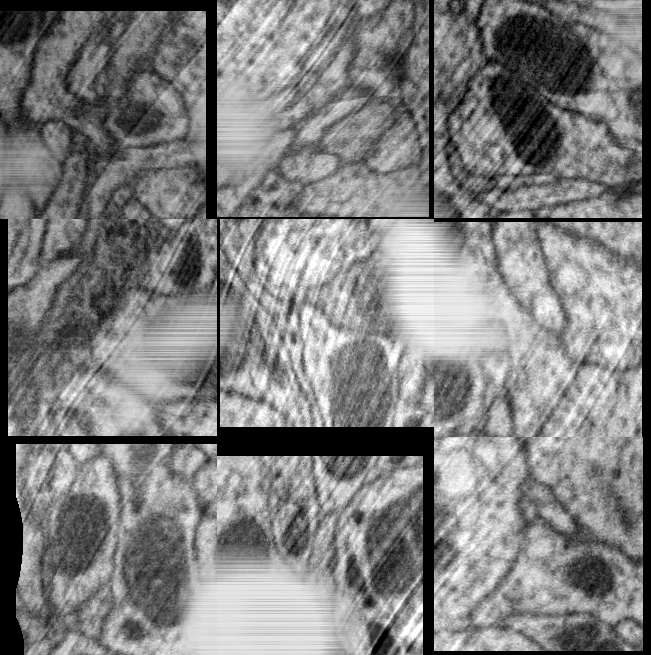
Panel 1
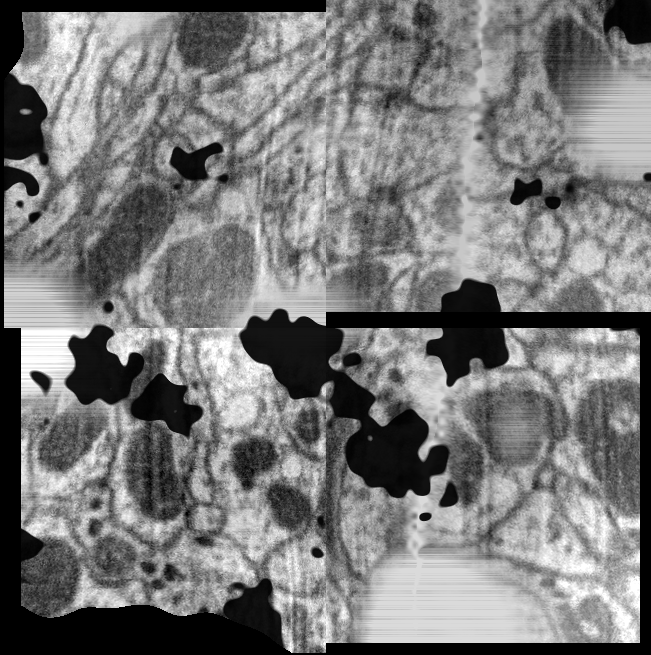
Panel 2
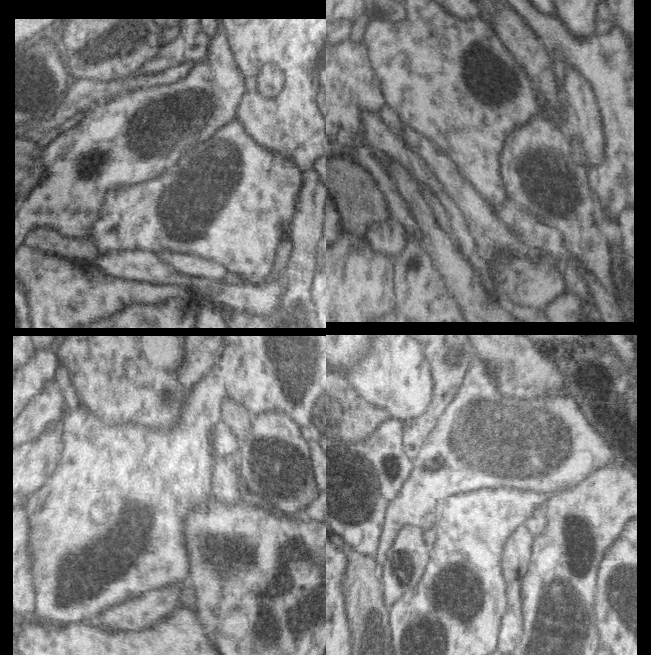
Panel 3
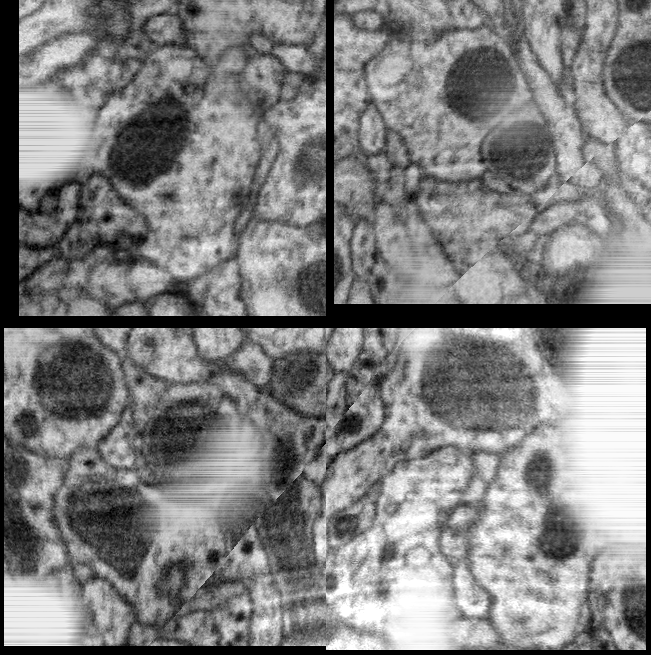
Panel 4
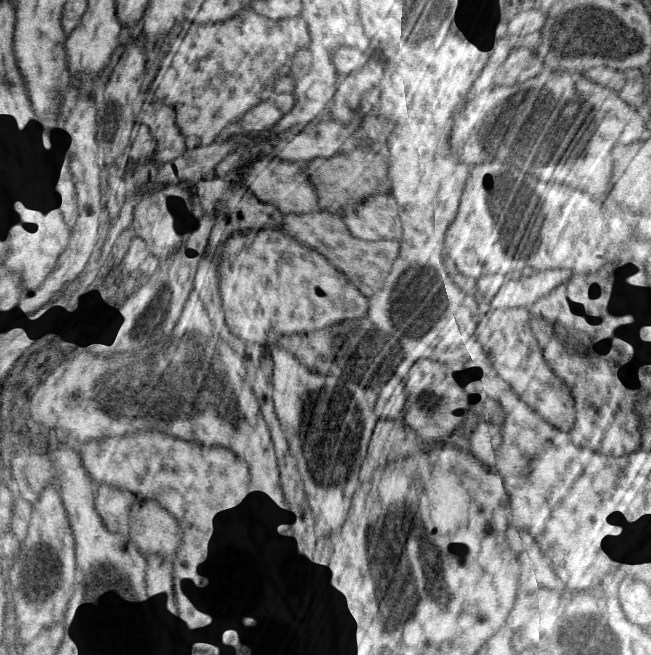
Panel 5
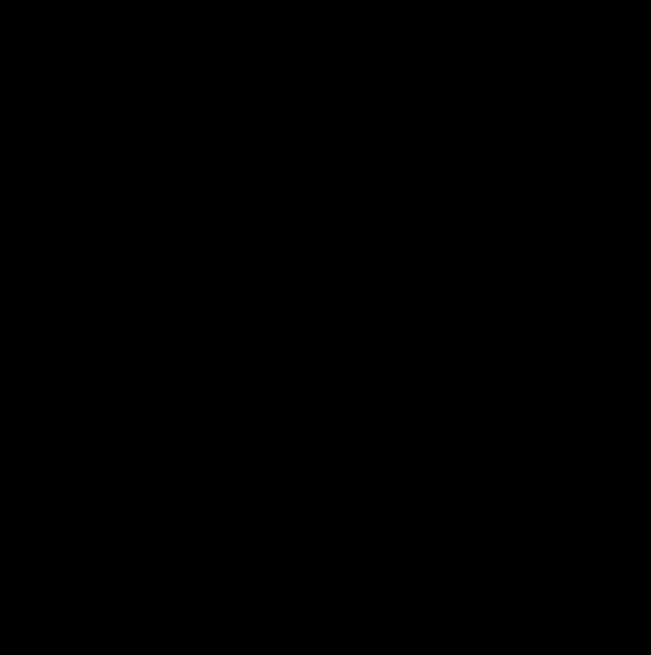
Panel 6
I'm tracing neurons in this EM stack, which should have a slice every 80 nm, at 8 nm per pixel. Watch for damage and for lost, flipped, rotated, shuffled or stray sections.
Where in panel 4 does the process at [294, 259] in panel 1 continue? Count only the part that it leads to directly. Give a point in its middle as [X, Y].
[343, 348]

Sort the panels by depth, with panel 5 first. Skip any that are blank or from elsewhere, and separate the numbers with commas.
5, 1, 3, 2, 4

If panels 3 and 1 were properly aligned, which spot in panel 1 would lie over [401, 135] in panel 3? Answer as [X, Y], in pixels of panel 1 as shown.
[287, 101]

